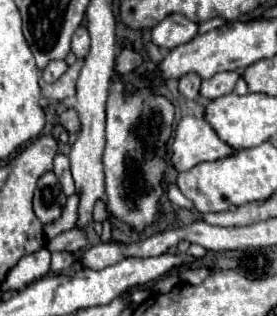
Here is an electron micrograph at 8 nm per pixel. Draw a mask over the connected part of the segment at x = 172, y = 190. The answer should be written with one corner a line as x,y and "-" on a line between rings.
170,186
170,188
168,188
168,198
170,198
178,208
186,208
186,210
192,210
192,208
194,208
192,200
188,200
188,198
178,190
178,186

